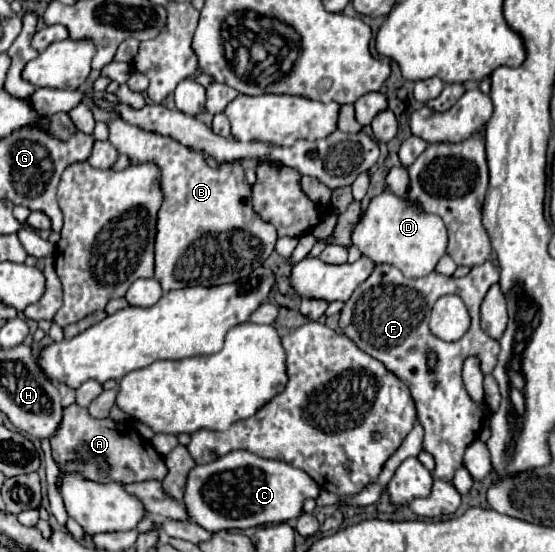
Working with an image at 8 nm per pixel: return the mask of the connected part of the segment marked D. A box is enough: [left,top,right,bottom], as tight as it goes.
[353,193,447,277]

